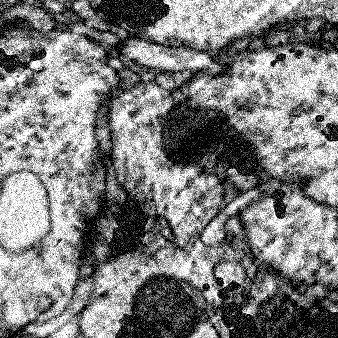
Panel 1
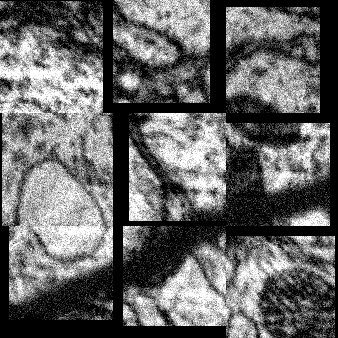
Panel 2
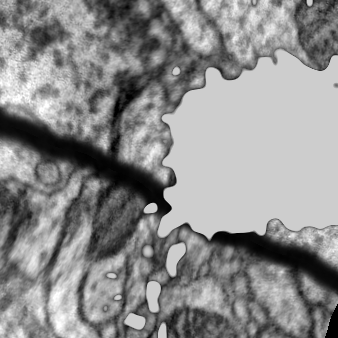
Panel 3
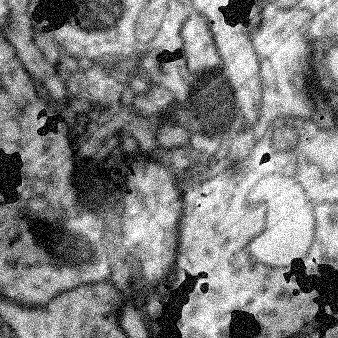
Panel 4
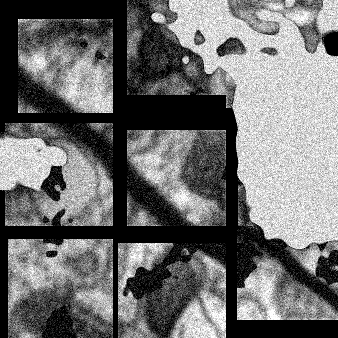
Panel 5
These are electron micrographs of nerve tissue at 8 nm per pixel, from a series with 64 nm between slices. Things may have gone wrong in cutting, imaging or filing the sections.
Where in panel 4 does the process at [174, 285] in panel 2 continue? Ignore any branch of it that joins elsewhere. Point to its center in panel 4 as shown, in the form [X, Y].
[201, 50]

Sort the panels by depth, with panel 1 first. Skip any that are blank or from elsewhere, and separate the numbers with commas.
1, 5, 2, 3, 4

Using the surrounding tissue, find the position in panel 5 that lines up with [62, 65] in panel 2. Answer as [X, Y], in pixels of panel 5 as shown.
[71, 84]

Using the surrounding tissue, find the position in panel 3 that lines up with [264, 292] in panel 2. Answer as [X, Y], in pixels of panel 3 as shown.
[177, 312]

